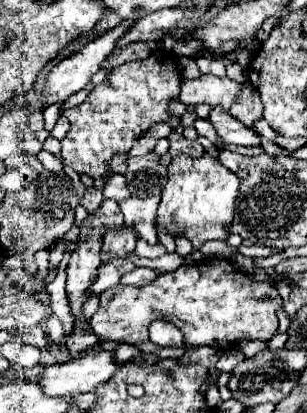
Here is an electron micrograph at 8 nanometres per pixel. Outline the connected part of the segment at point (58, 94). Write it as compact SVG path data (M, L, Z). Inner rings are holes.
M123 20L119 26L103 34L101 38L95 38L93 42L85 44L79 52L65 58L61 64L57 64L47 74L45 84L45 96L47 104L59 102L69 98L71 94L85 88L91 80L91 76L101 70L101 64L109 58L109 54L115 50L117 40L127 32L127 28L133 26L133 22Z

